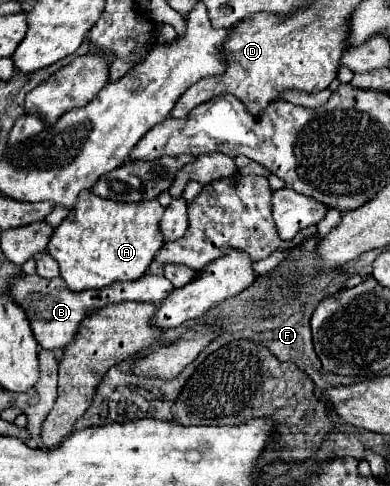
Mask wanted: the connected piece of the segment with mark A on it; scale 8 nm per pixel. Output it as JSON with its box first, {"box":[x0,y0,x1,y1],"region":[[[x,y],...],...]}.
{"box":[46,192,164,292],"region":[[[86,192],[80,196],[78,206],[70,210],[70,214],[62,220],[58,228],[54,228],[46,252],[60,264],[60,276],[66,280],[68,288],[72,292],[82,292],[90,288],[104,288],[114,282],[124,280],[138,280],[142,276],[150,262],[154,260],[154,254],[164,242],[162,230],[160,230],[160,218],[162,218],[164,206],[154,198],[146,202],[114,202],[114,200],[102,200],[92,192]]]}

